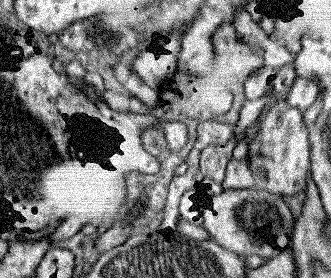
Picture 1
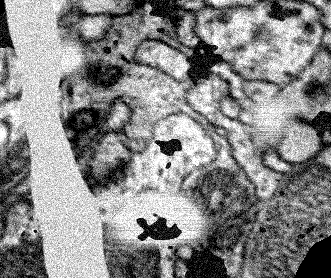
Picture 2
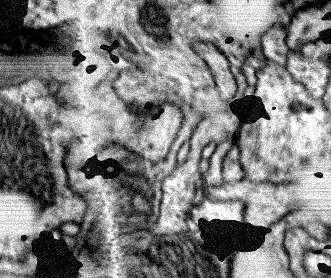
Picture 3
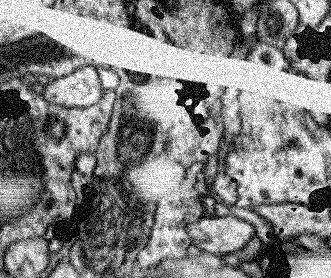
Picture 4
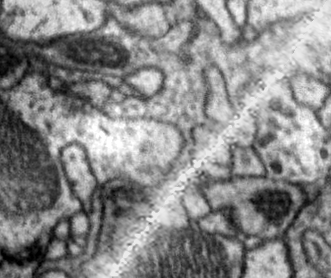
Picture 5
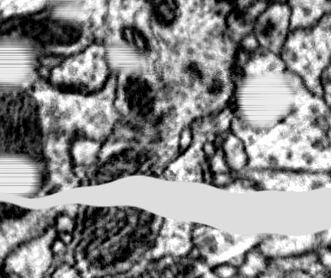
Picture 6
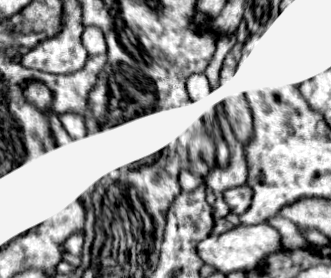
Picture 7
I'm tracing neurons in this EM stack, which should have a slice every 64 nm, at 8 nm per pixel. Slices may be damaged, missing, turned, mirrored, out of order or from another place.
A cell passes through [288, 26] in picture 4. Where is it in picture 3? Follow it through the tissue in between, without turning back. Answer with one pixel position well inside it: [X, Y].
[275, 49]

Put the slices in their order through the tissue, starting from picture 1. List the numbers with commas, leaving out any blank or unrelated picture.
1, 5, 2, 3, 6, 4, 7

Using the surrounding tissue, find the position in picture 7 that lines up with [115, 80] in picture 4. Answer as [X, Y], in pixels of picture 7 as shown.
[103, 44]

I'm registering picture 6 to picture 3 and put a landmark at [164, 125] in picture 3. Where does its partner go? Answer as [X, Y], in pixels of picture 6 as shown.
[161, 120]

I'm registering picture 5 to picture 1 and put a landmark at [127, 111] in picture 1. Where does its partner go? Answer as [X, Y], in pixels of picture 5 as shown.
[122, 119]

